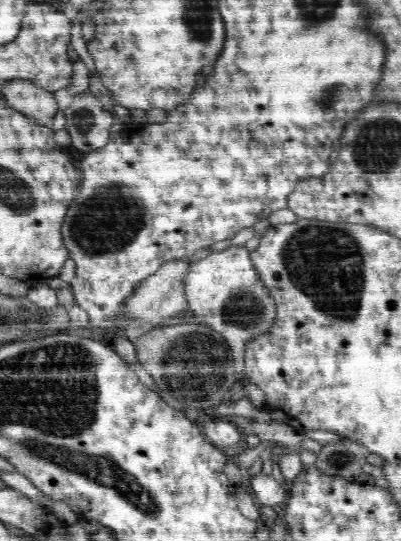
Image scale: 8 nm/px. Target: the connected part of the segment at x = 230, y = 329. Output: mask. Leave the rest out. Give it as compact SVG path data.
M230 245L190 265L184 278L187 306L213 330L227 338L233 350L233 364L244 386L249 380L244 372L245 345L256 336L265 334L276 320L276 304L254 269L249 250L243 246Z

